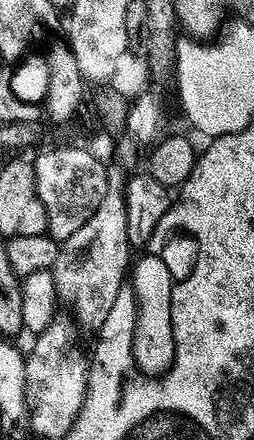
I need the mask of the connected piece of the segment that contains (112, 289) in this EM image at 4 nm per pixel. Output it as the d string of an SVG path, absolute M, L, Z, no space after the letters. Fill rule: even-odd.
M114 168L108 173L106 193L97 210L77 232L62 241L52 268L58 293L64 297L67 295L75 303L75 308L83 319L94 319L97 322L105 318L115 304L115 297L118 296L119 288L125 284L131 266L131 243L126 228L127 174Z

